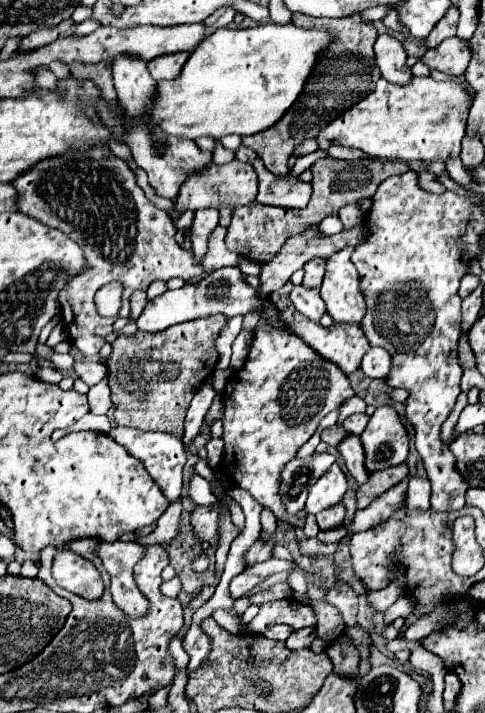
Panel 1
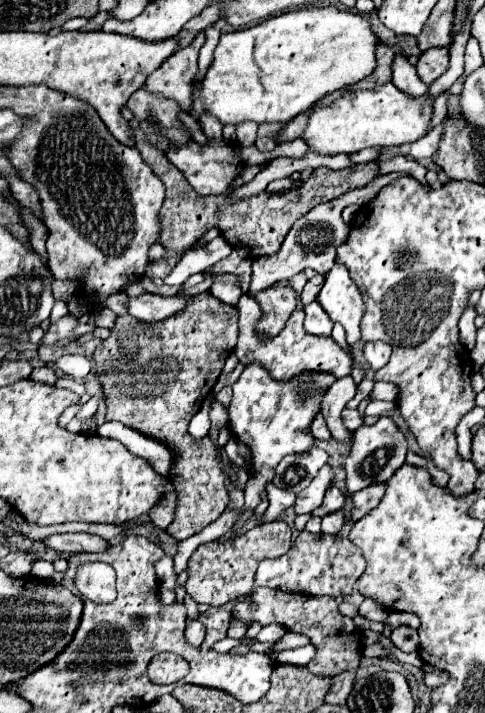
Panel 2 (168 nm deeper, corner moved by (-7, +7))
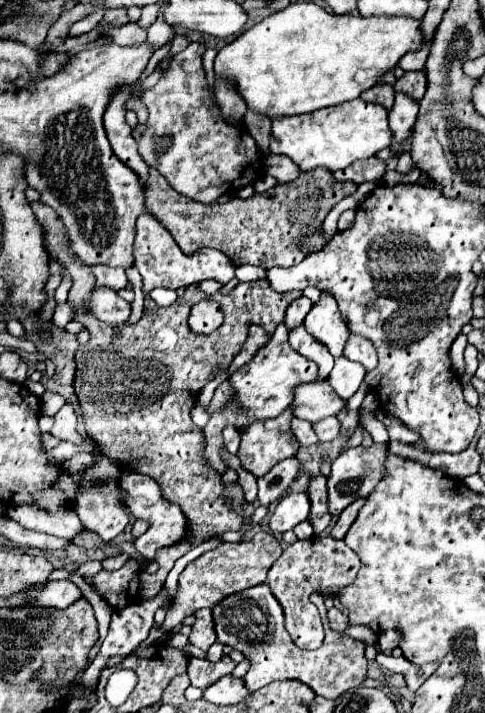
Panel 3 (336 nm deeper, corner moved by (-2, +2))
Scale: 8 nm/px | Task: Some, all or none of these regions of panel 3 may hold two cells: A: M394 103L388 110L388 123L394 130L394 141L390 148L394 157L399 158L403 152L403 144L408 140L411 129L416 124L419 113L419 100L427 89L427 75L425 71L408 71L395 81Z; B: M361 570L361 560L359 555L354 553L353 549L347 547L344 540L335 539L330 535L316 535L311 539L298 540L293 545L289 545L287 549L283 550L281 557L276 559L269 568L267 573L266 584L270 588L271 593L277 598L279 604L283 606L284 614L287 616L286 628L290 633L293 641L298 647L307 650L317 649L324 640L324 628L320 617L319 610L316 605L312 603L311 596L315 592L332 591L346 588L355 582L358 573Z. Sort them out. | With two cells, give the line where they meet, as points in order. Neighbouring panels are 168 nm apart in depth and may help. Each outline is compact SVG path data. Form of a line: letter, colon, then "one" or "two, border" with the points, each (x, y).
A: two, border (394, 92), (396, 90), (406, 92), (413, 99), (418, 100)
B: one

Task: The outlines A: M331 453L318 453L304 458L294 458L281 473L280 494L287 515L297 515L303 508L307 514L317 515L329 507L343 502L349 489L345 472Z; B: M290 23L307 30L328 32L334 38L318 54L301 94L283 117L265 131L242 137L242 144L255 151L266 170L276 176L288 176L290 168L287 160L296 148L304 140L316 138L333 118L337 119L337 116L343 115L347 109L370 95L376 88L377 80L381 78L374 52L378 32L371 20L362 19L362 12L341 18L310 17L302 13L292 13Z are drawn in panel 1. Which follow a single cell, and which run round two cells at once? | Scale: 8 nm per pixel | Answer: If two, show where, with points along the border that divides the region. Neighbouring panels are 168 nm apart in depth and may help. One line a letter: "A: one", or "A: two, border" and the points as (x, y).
A: two, border (336, 462), (308, 489), (304, 507)
B: one

